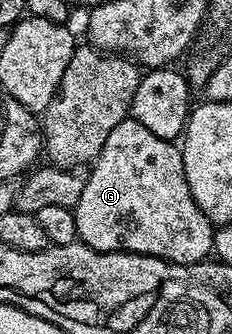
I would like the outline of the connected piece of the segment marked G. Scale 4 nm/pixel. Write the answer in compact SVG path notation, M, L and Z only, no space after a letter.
M132 117L120 121L116 129L108 133L104 149L100 149L86 175L84 193L80 193L80 201L72 210L78 239L97 251L131 251L167 259L169 263L201 263L214 250L216 227L208 221L200 205L196 205L188 189L181 150L171 140L156 137L156 133L144 129L144 125Z

